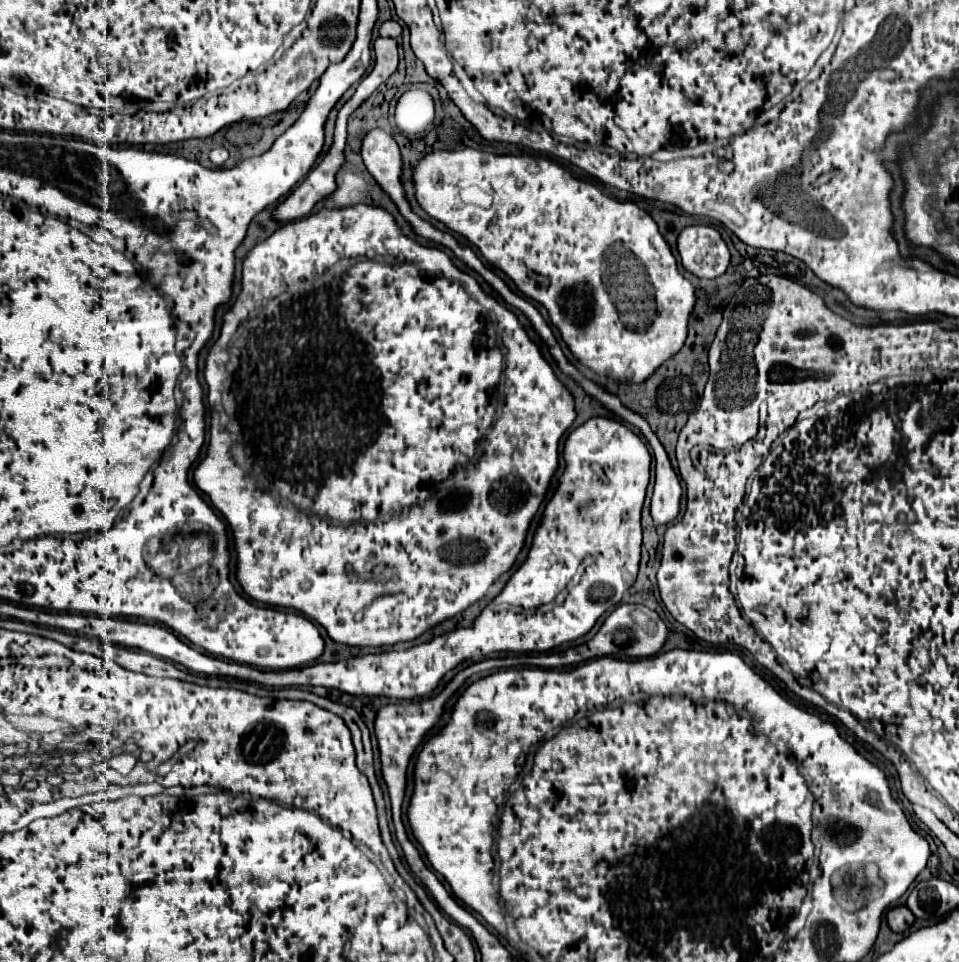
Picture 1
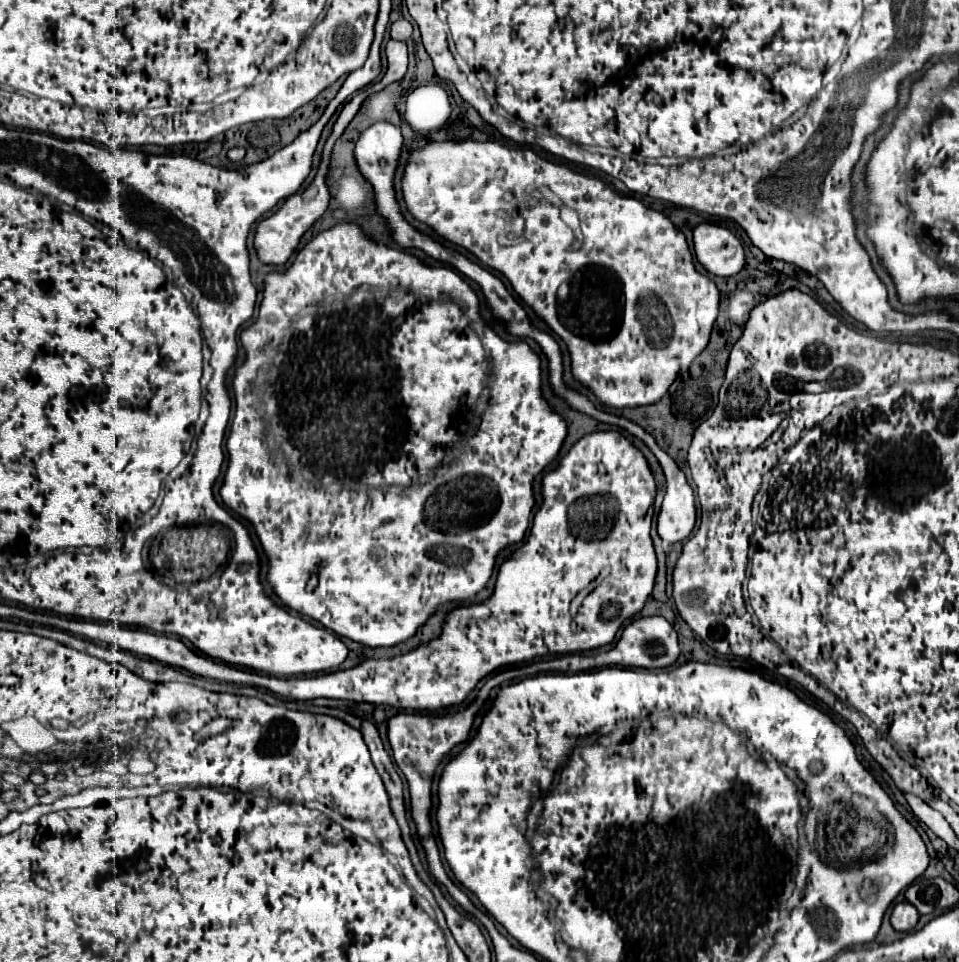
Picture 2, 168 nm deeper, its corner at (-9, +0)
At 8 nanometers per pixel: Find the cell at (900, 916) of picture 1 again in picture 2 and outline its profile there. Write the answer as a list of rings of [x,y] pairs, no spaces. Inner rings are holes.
[[[899,902],[895,904],[893,912],[891,912],[891,926],[897,932],[909,932],[915,928],[919,920],[919,912],[915,906],[911,906],[909,902]]]

